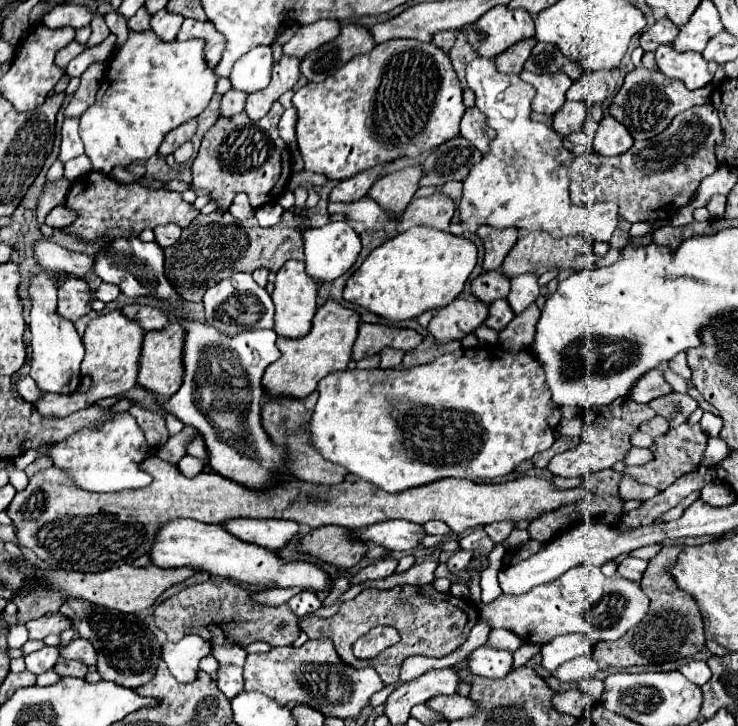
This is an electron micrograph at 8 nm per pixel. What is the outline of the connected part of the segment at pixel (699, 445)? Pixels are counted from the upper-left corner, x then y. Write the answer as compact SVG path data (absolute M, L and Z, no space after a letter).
M683 423L683 427L675 427L661 437L655 437L653 447L651 447L653 461L649 461L647 465L629 467L629 475L643 485L653 485L659 491L665 491L681 475L691 473L699 467L701 457L703 457L703 449L705 449L705 441L707 441L707 437L705 437L705 433L701 431L699 425Z

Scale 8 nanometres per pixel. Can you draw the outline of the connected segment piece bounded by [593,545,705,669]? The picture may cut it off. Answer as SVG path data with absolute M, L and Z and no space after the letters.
M663 547L657 557L649 561L649 567L641 579L641 589L651 599L649 611L643 621L629 629L617 641L601 641L593 647L593 659L599 669L623 669L629 665L659 665L673 659L687 659L699 653L705 647L703 619L697 609L697 603L681 589L675 587L675 581L667 573L667 567L679 555L679 547Z

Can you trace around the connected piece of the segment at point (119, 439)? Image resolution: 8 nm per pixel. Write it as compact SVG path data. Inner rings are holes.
M111 411L109 419L103 419L95 427L85 427L75 435L51 445L45 453L55 467L63 469L67 477L85 491L123 491L139 489L151 483L151 475L141 471L141 463L157 453L157 447L149 445L137 421L125 411Z

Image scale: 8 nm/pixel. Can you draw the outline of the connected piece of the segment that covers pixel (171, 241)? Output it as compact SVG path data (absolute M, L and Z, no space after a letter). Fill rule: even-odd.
M167 225L167 227L157 227L155 229L155 241L161 245L161 247L169 247L169 245L175 245L181 237L181 229L175 227L175 225Z

